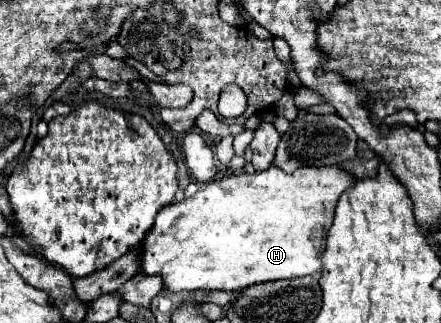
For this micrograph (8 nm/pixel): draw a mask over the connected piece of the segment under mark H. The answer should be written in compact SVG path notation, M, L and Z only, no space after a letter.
M279 167L261 173L233 173L221 181L201 187L195 197L167 205L159 211L151 233L141 243L141 271L161 275L169 291L223 289L241 291L257 283L305 277L321 271L327 231L341 193L355 183L355 177L341 167L301 167L291 175Z

